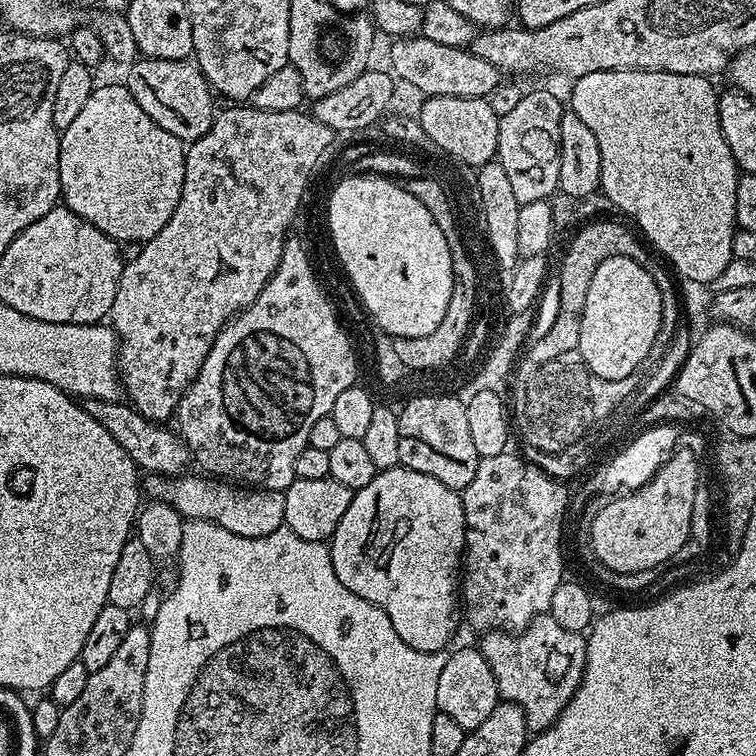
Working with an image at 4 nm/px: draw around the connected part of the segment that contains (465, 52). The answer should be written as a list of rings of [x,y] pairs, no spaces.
[[[423,34],[400,38],[392,48],[392,67],[397,81],[405,80],[412,88],[429,96],[453,96],[454,98],[488,98],[502,84],[502,73],[490,62],[478,58],[468,48],[441,46],[430,42]]]

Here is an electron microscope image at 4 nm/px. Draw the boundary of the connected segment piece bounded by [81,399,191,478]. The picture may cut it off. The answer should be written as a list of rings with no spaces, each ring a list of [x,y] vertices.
[[[83,399],[81,404],[90,417],[105,426],[110,436],[118,442],[118,446],[122,447],[122,450],[135,462],[137,469],[171,478],[181,475],[187,469],[185,468],[187,464],[190,464],[191,452],[188,451],[187,444],[173,429],[170,431],[161,423],[146,419],[125,401]]]

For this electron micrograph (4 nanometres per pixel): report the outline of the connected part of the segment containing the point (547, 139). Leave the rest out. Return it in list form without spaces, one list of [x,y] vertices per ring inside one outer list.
[[[540,88],[537,92],[525,91],[518,106],[500,117],[496,159],[506,169],[514,198],[518,198],[520,204],[548,200],[551,192],[555,193],[560,187],[560,123],[565,111],[565,105],[560,105],[554,93]]]

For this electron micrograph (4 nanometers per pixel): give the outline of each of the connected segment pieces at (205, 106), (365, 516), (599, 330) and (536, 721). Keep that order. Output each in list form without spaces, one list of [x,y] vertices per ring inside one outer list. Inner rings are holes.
[[[137,59],[136,63],[127,69],[126,87],[146,110],[146,114],[162,130],[174,134],[181,142],[191,142],[202,138],[206,130],[210,130],[212,120],[218,111],[217,105],[212,105],[214,89],[199,67],[191,59],[187,60],[150,60]]]
[[[403,466],[377,471],[370,486],[353,491],[350,506],[332,535],[330,551],[338,582],[384,611],[406,646],[423,652],[442,652],[449,647],[456,632],[464,554],[464,502],[457,489]]]
[[[611,256],[594,270],[580,325],[579,346],[588,369],[603,380],[626,378],[647,361],[650,346],[658,338],[658,326],[662,326],[662,294],[654,278],[638,262],[625,256]]]
[[[550,614],[535,616],[515,634],[508,630],[488,630],[483,635],[478,647],[486,662],[490,662],[490,670],[494,670],[501,701],[517,704],[526,718],[529,733],[546,731],[582,682],[587,639],[581,633],[558,626]]]

